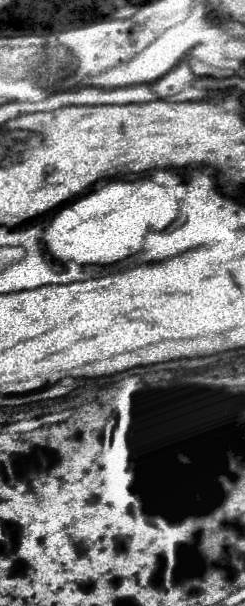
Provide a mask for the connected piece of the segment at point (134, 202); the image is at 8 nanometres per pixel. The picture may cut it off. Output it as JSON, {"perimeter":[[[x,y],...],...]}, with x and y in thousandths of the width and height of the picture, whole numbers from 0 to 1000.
{"perimeter":[[[555,295],[555,299],[449,299],[408,315],[376,315],[286,338],[253,342],[220,361],[180,378],[180,404],[204,424],[245,434],[310,431],[318,437],[457,437],[490,427],[514,427],[563,417],[588,408],[596,384],[669,381],[727,355],[727,328],[669,305],[629,302],[620,295]]]}

